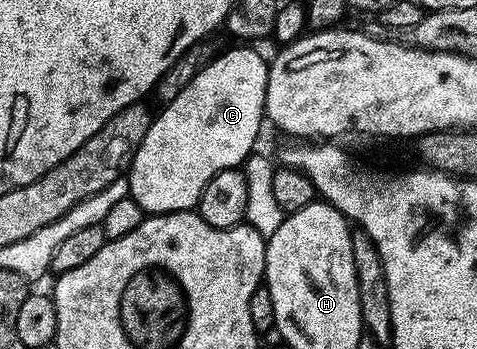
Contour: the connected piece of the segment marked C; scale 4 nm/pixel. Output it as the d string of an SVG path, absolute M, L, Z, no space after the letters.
M234 46L224 54L219 53L204 70L194 76L159 115L151 121L144 142L137 148L127 173L130 196L145 213L162 215L168 212L191 211L203 193L204 186L224 169L243 165L255 149L255 142L264 125L267 74L269 63L252 46Z

